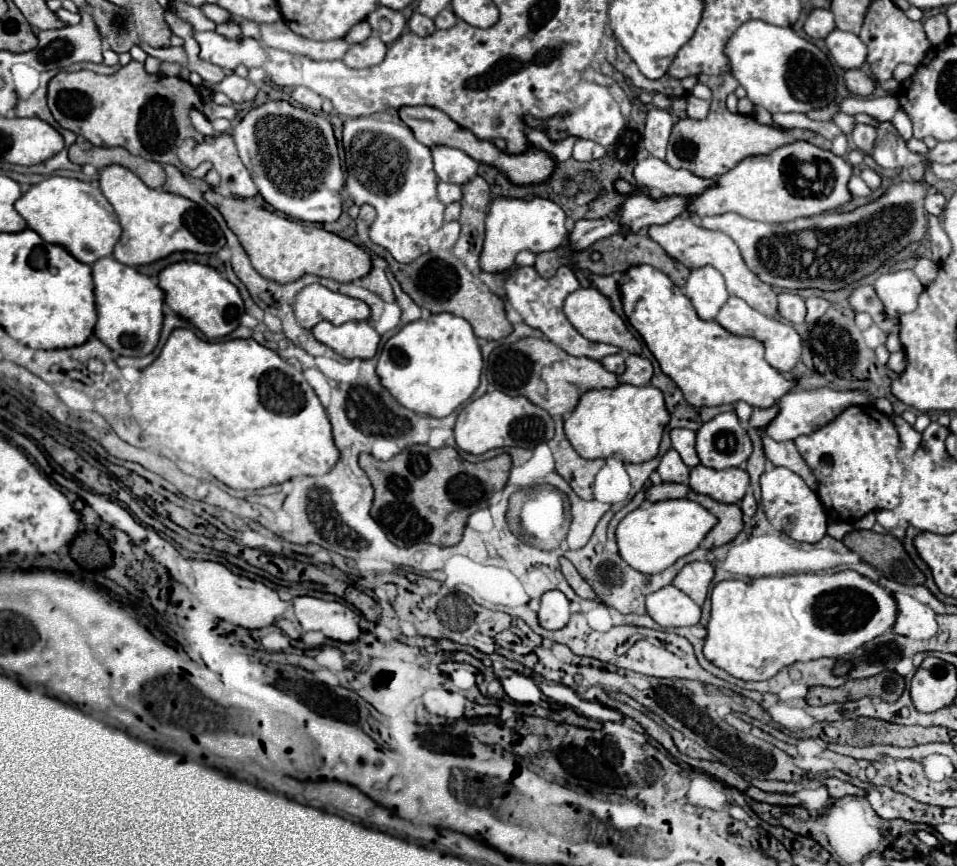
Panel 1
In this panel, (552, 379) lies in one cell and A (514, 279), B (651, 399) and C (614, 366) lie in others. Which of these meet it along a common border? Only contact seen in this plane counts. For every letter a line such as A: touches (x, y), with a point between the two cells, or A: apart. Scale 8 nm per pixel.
A: touches (567, 352)
B: touches (589, 390)
C: touches (608, 370)

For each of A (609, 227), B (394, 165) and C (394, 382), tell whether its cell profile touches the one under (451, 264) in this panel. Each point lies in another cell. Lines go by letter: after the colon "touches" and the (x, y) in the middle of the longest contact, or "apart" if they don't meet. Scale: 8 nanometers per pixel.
A: apart
B: touches (393, 256)
C: touches (461, 318)

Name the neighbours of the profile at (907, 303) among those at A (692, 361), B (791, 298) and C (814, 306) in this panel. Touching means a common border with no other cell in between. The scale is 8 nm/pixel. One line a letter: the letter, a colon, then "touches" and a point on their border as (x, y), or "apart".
A: apart
B: apart
C: apart

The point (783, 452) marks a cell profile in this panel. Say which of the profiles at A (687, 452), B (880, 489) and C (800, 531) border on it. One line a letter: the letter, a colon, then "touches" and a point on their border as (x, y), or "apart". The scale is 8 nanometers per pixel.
A: apart
B: touches (806, 465)
C: touches (798, 475)

